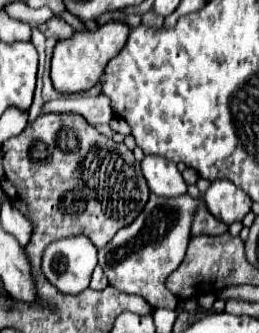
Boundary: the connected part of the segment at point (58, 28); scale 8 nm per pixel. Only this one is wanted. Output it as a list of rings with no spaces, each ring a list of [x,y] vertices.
[[[51,18],[51,20],[43,22],[43,24],[39,24],[37,28],[43,32],[43,36],[55,38],[55,40],[65,40],[65,38],[73,36],[73,32],[75,32],[67,22],[63,22],[59,18]]]

